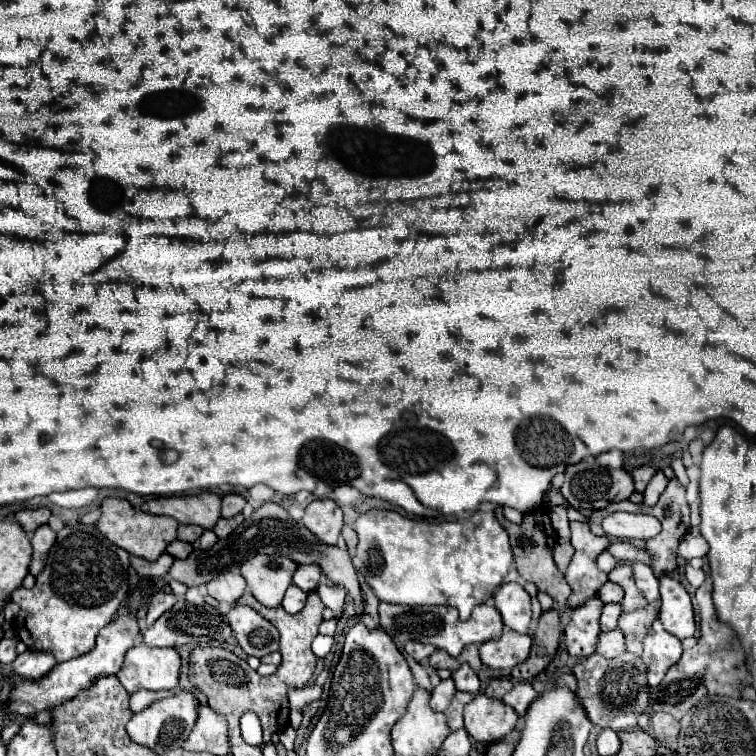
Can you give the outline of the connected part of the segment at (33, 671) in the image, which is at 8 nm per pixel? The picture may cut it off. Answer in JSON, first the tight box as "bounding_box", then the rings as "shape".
{"bounding_box":[12,650,56,680],"shape":[[[30,650],[20,654],[12,664],[14,674],[18,674],[22,678],[28,678],[28,680],[36,680],[36,678],[44,676],[54,666],[56,666],[56,660],[50,654],[44,654],[44,652],[36,654],[36,652],[30,652]]]}

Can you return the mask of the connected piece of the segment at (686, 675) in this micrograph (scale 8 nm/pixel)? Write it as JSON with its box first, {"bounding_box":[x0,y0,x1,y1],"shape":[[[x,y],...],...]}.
{"bounding_box":[650,580,750,720],"shape":[[[712,580],[706,582],[696,590],[696,606],[700,612],[700,638],[692,650],[686,650],[678,664],[674,664],[668,674],[664,676],[662,684],[650,690],[650,708],[654,712],[672,714],[680,720],[694,704],[706,694],[720,694],[720,696],[740,696],[740,690],[750,684],[750,674],[744,666],[744,652],[740,648],[738,636],[724,626],[716,618],[716,610],[712,604]]]}

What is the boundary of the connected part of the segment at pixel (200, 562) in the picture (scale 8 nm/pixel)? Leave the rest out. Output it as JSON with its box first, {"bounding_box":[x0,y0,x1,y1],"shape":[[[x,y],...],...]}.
{"bounding_box":[168,504,364,618],"shape":[[[262,504],[228,538],[218,540],[208,550],[198,548],[194,552],[190,552],[190,556],[186,560],[174,560],[168,574],[174,580],[180,580],[188,586],[200,586],[200,584],[206,584],[210,578],[214,578],[218,574],[218,568],[220,568],[220,572],[238,572],[240,564],[244,560],[248,560],[250,556],[274,554],[274,552],[278,552],[278,548],[280,548],[280,554],[294,558],[296,564],[314,564],[316,562],[322,568],[322,572],[328,576],[328,580],[346,588],[350,600],[354,602],[356,616],[364,618],[364,596],[362,596],[360,584],[356,580],[356,570],[352,566],[348,552],[340,550],[338,546],[326,546],[326,544],[318,542],[308,528],[304,528],[300,522],[292,522],[288,512],[280,504]]]}

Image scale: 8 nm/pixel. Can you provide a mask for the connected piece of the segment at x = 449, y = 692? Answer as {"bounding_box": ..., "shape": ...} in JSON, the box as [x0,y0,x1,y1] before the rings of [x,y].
{"bounding_box":[430,678,456,712],"shape":[[[446,678],[442,680],[434,690],[432,690],[432,698],[430,698],[430,708],[434,712],[444,712],[454,696],[456,688],[454,688],[454,680],[452,678]]]}

